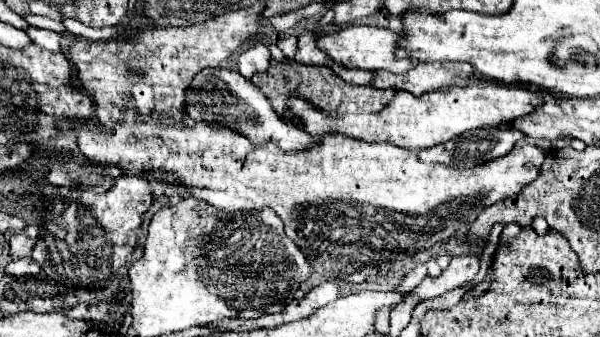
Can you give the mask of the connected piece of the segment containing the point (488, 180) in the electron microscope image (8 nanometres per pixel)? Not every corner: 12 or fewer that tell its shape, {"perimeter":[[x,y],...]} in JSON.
{"perimeter":[[208,122],[76,127],[95,164],[270,206],[320,276],[360,284],[540,176],[522,138],[472,170],[342,134],[286,154]]}

